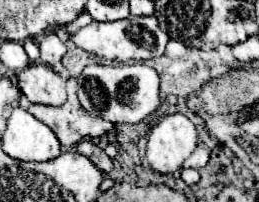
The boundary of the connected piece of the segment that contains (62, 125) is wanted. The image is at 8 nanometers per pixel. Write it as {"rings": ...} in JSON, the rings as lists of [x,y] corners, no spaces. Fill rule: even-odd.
{"rings":[[[69,78],[67,80],[67,102],[63,106],[41,106],[41,104],[31,104],[29,112],[47,124],[63,150],[69,150],[71,146],[79,144],[83,138],[101,138],[105,134],[117,134],[115,124],[105,122],[103,118],[91,116],[85,112],[77,100],[77,80]]]}

